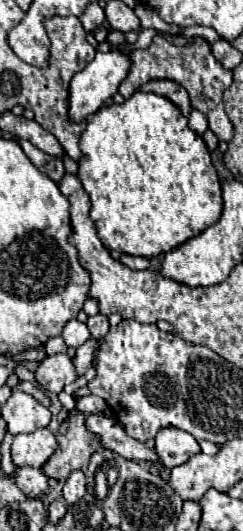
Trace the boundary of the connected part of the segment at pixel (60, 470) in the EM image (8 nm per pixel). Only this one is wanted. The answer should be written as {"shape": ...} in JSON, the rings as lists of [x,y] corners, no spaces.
{"shape":[[[76,408],[68,410],[66,420],[56,434],[58,448],[42,468],[46,476],[66,480],[72,470],[84,470],[88,466],[92,454],[102,446],[102,440],[88,430],[86,422],[88,414],[78,412]]]}

